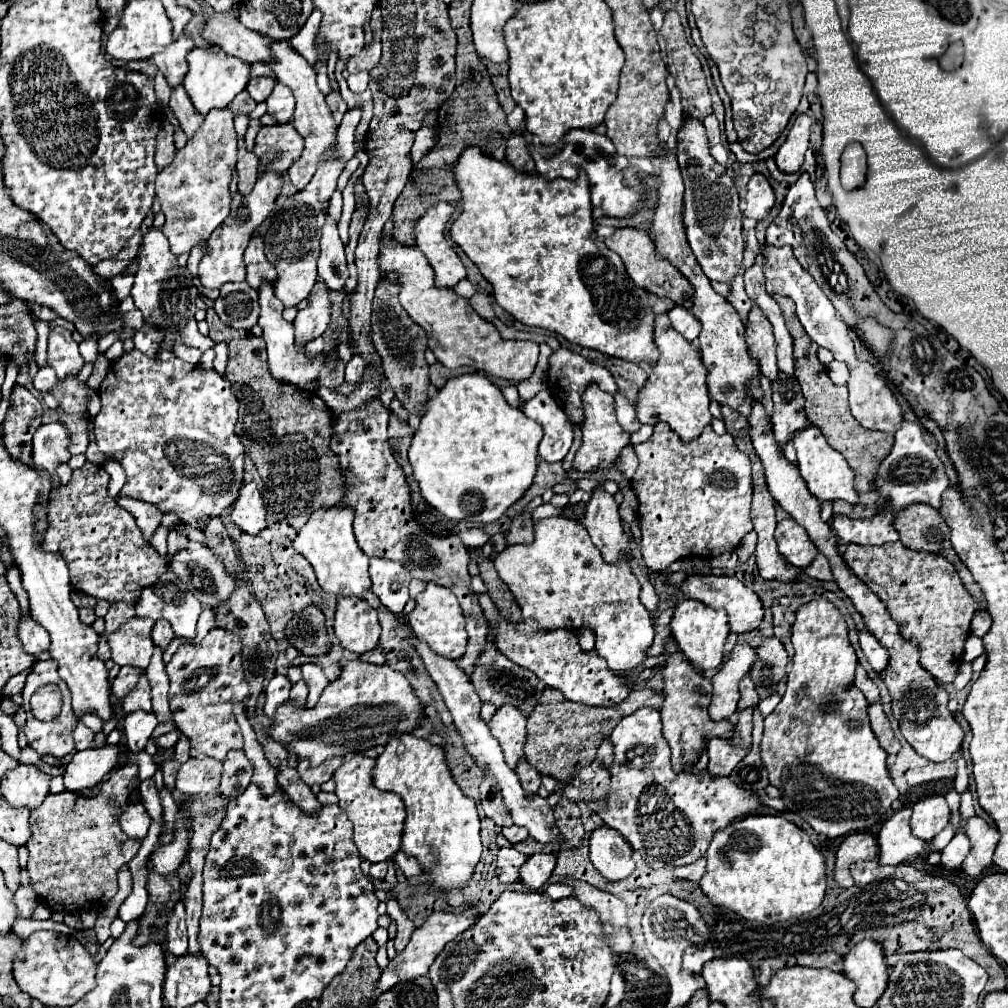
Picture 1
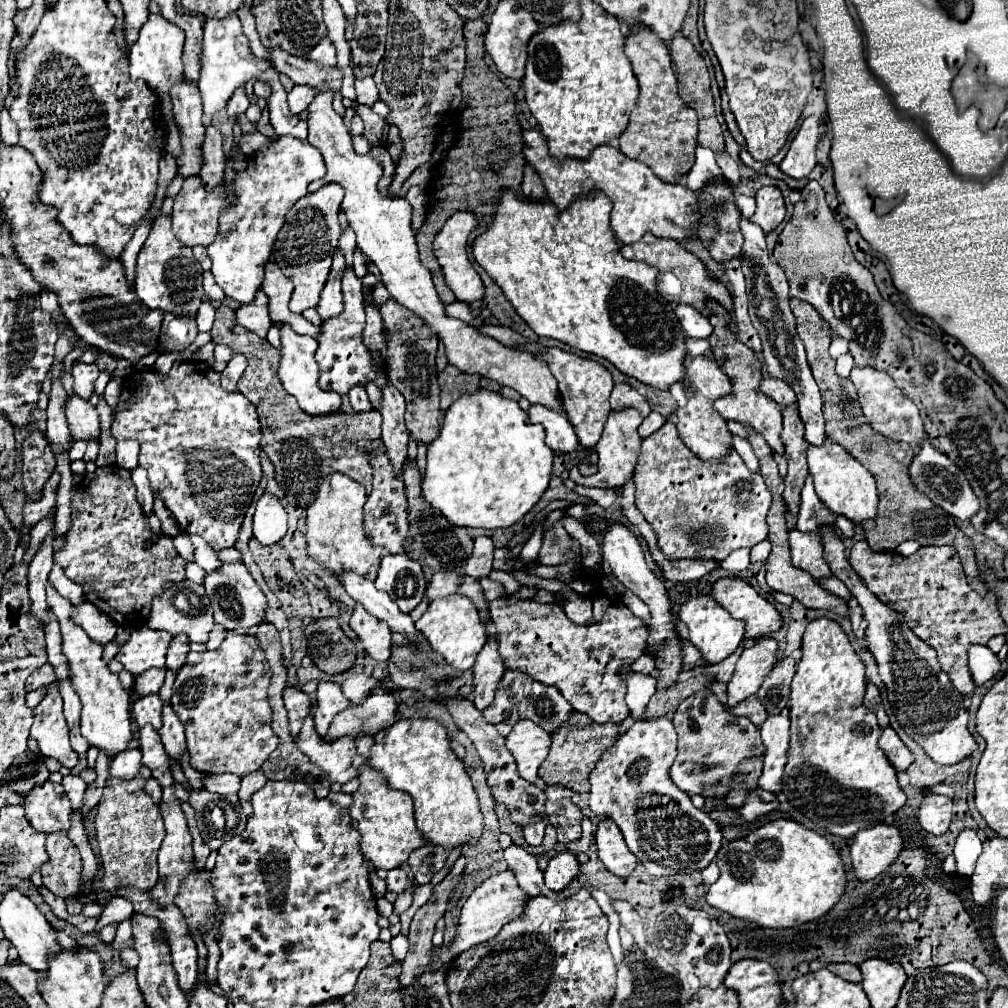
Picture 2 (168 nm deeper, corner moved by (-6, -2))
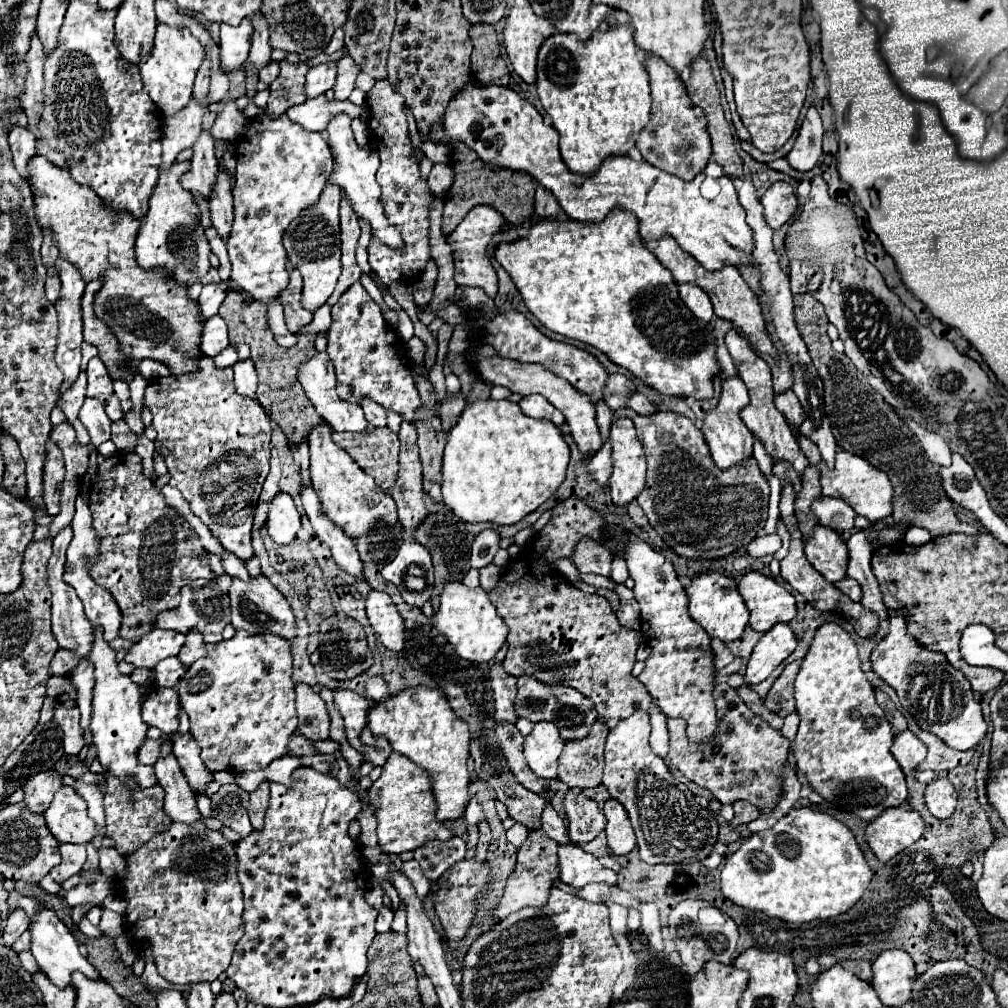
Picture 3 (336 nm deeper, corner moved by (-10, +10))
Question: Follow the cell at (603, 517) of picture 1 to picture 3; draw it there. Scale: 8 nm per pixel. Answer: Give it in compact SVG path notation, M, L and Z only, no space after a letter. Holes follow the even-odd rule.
M631 539L625 547L623 557L627 561L629 577L635 581L635 587L633 587L635 599L641 605L641 631L645 633L645 641L651 647L651 655L645 661L645 669L639 675L639 681L647 687L651 697L655 697L659 701L659 707L667 717L681 717L687 721L687 735L693 741L711 739L717 733L715 703L713 703L713 695L711 695L711 683L713 683L713 673L715 673L713 651L709 647L711 639L703 631L703 627L699 627L691 619L691 615L687 611L687 593L685 593L683 585L679 583L673 565L659 551L655 551L641 539Z

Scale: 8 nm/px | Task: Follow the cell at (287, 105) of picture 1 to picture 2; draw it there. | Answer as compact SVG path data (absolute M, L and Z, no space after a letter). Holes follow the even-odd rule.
M295 85L289 91L289 109L299 115L301 111L305 111L311 105L311 99L315 99L315 89L307 87L307 85Z

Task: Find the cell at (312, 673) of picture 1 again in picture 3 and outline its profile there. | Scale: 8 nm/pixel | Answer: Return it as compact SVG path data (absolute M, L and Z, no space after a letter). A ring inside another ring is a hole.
M333 689L333 703L339 709L343 723L345 723L345 735L347 741L361 751L361 743L359 743L359 733L367 723L367 707L369 701L365 697L361 697L355 691L349 689Z

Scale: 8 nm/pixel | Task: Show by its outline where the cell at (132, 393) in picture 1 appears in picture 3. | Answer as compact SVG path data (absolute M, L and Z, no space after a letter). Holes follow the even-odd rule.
M207 355L199 357L197 371L151 379L145 389L145 407L153 415L153 429L157 431L155 451L169 467L169 485L183 493L191 505L191 511L209 527L211 535L219 539L227 551L235 553L243 561L253 557L251 523L263 481L269 473L271 451L271 421L263 407L251 397L237 395L233 385L233 369L219 369L213 357Z

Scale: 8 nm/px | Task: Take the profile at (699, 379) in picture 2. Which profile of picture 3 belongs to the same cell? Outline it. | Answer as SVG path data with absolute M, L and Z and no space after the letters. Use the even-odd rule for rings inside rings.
M725 377L721 381L721 397L715 409L711 409L705 419L703 419L703 427L701 433L709 445L711 457L715 461L715 465L719 469L727 469L747 457L753 455L753 435L751 431L745 427L745 423L739 419L739 411L749 403L749 395L747 395L747 387L741 381L741 377Z

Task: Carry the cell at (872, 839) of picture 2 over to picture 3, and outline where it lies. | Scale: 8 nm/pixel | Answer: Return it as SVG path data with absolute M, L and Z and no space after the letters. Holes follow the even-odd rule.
M885 809L865 829L865 841L873 855L887 863L923 835L923 821L913 809Z

